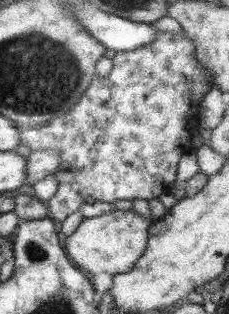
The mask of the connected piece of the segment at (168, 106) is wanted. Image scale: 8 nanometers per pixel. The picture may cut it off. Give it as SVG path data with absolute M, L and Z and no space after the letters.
M184 31L159 32L150 43L144 43L144 47L117 52L112 58L112 71L106 77L96 75L82 99L66 115L52 116L48 121L20 132L22 147L32 152L40 149L58 150L60 154L60 165L54 173L58 178L56 195L45 203L51 217L63 222L88 201L150 201L169 192L176 181L180 157L194 149L192 134L199 130L200 104L213 86L206 75L202 75L194 41Z

